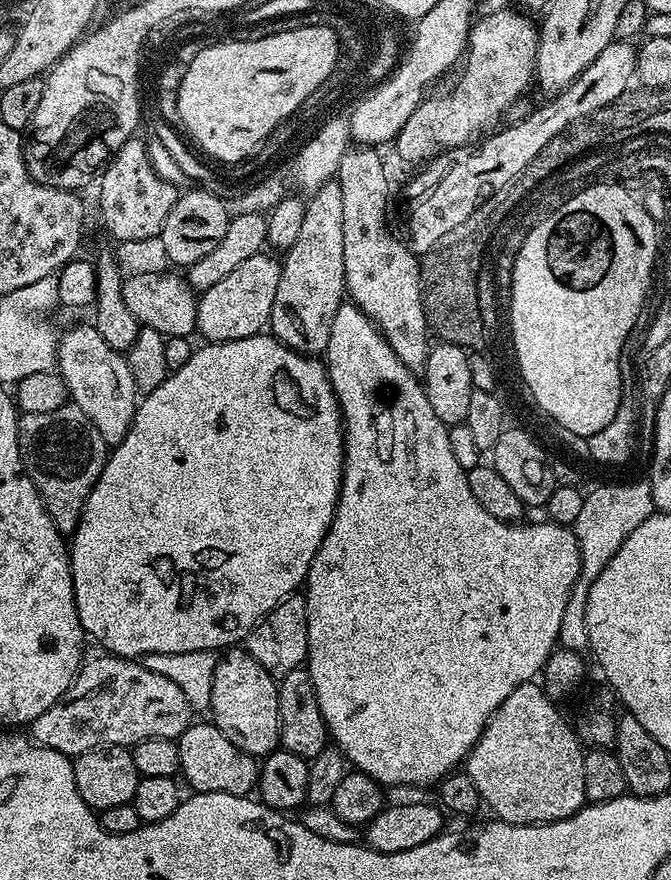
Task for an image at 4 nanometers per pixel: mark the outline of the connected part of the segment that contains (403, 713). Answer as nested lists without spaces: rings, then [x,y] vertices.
[[[351,302],[341,304],[338,314],[334,314],[334,326],[330,326],[330,342],[326,353],[326,367],[328,377],[332,383],[332,389],[336,395],[337,402],[340,403],[340,414],[344,417],[344,478],[340,482],[340,497],[334,510],[334,518],[330,522],[330,530],[326,538],[322,538],[322,546],[318,546],[318,554],[314,554],[314,562],[308,571],[306,581],[306,599],[308,601],[308,659],[306,667],[310,678],[314,682],[314,694],[318,698],[318,706],[322,710],[324,724],[328,728],[328,735],[331,743],[339,748],[345,761],[355,771],[365,772],[370,778],[374,778],[382,786],[388,784],[432,784],[444,779],[450,772],[457,771],[467,761],[468,752],[478,742],[482,730],[488,724],[488,719],[510,698],[510,694],[518,686],[535,681],[541,675],[545,662],[552,655],[557,647],[560,638],[560,627],[562,626],[562,614],[566,614],[566,602],[570,602],[570,594],[574,590],[574,582],[580,573],[580,547],[578,538],[571,527],[563,524],[553,524],[543,522],[544,524],[524,524],[525,522],[509,522],[494,518],[494,514],[482,510],[482,505],[478,503],[478,498],[474,498],[473,492],[470,491],[470,482],[468,473],[465,468],[458,466],[458,458],[454,458],[454,450],[450,450],[450,438],[448,437],[449,425],[442,423],[438,414],[434,414],[434,406],[424,393],[424,386],[421,377],[413,369],[406,367],[394,354],[390,342],[376,324],[366,315],[361,308],[356,307]]]

